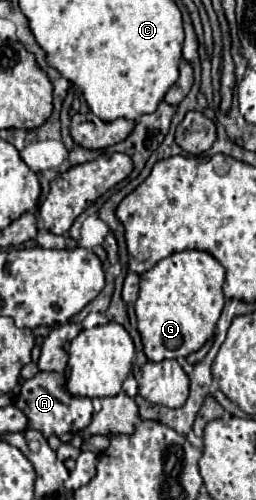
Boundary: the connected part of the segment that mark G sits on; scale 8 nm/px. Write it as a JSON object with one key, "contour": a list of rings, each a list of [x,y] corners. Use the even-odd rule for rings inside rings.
{"contour":[[[206,251],[172,253],[140,275],[140,295],[134,309],[148,361],[188,357],[213,337],[224,307],[222,285],[224,267]]]}

